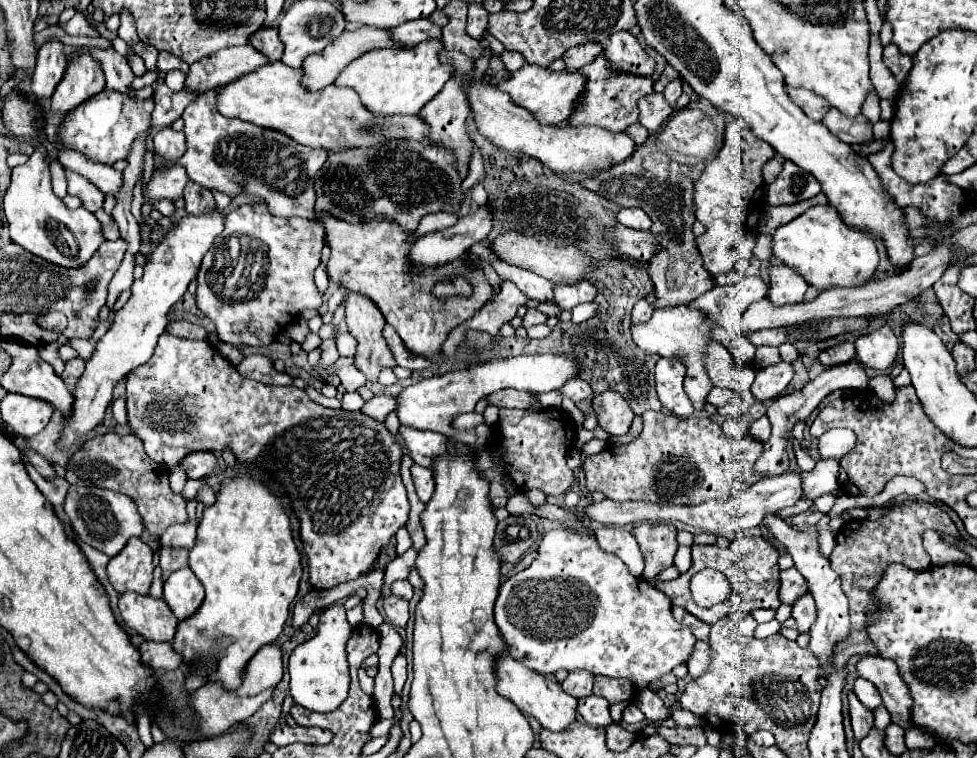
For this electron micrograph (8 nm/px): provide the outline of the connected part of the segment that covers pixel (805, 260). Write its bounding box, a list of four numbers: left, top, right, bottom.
[772,204,878,290]

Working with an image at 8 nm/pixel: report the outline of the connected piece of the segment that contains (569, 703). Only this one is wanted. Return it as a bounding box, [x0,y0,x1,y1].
[496,652,578,732]

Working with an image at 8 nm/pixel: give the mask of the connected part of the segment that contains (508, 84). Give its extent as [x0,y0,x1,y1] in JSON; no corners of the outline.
[496,64,584,124]

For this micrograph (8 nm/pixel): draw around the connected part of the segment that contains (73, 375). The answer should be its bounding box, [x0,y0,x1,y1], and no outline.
[68,356,84,384]

